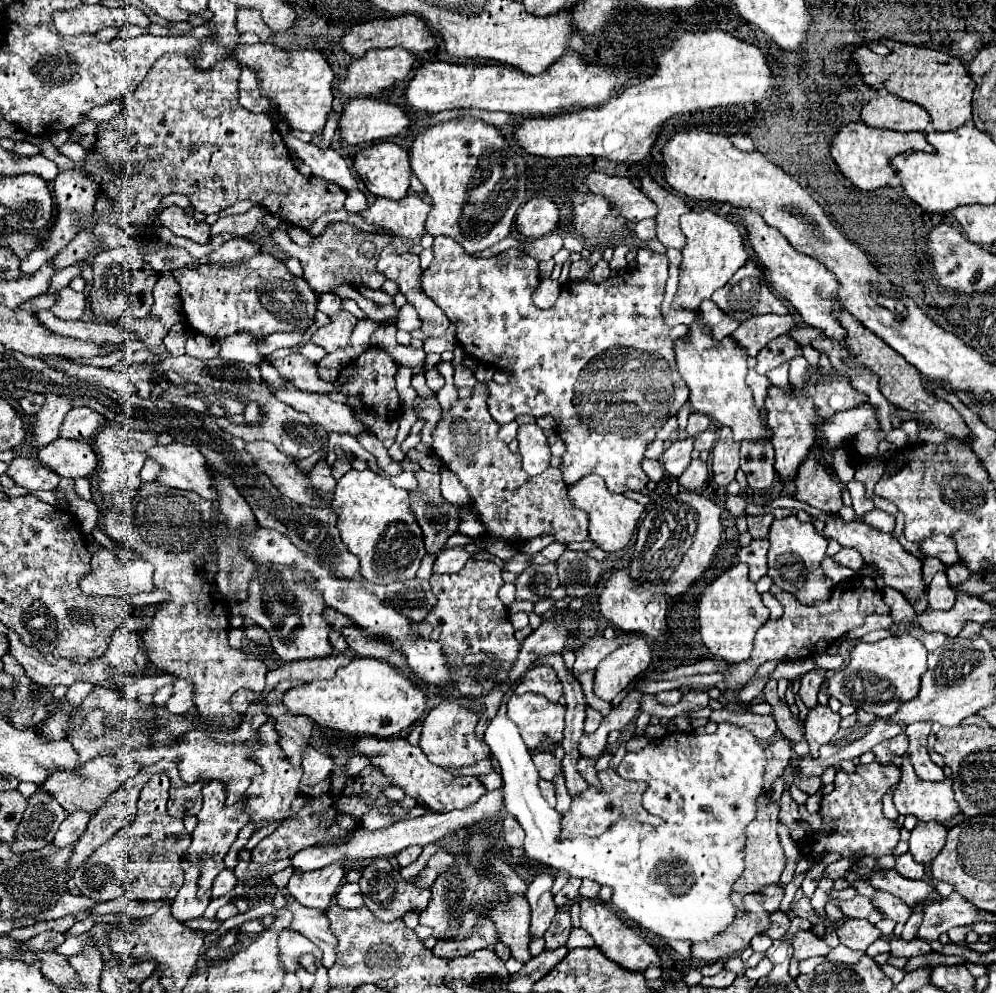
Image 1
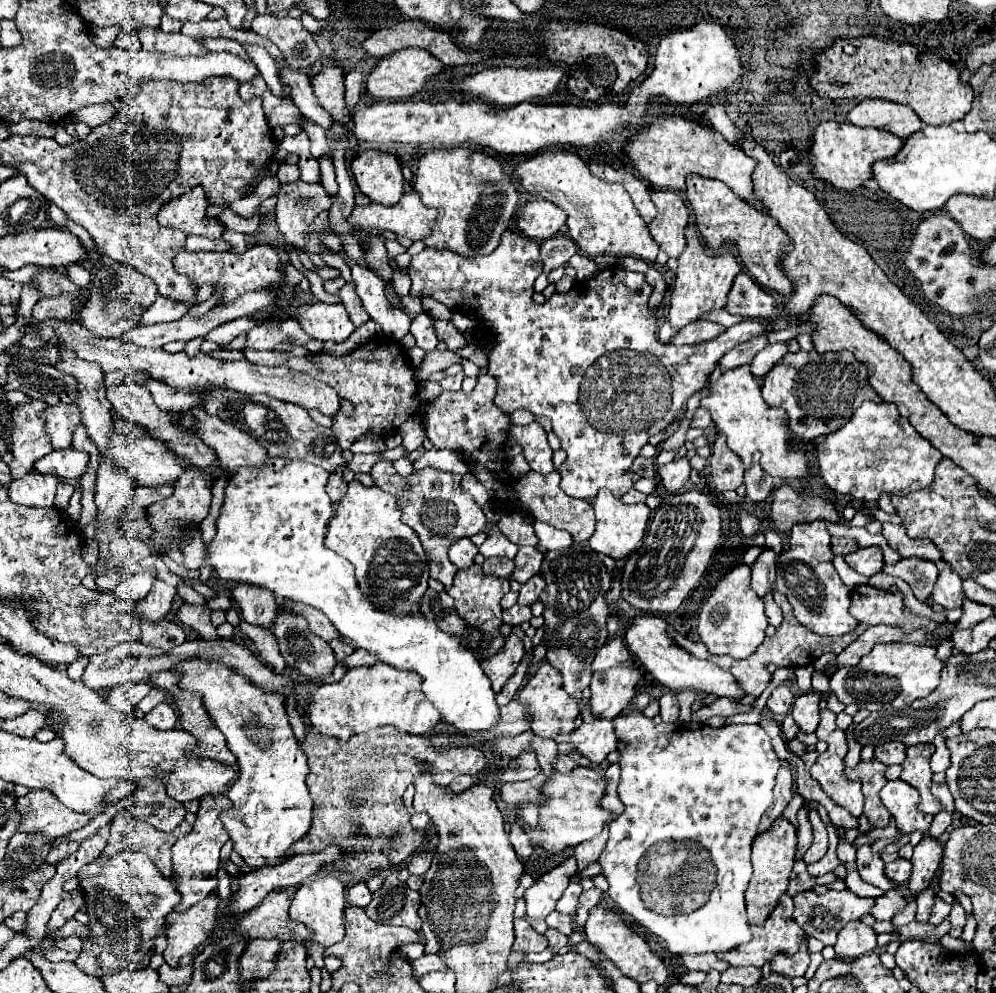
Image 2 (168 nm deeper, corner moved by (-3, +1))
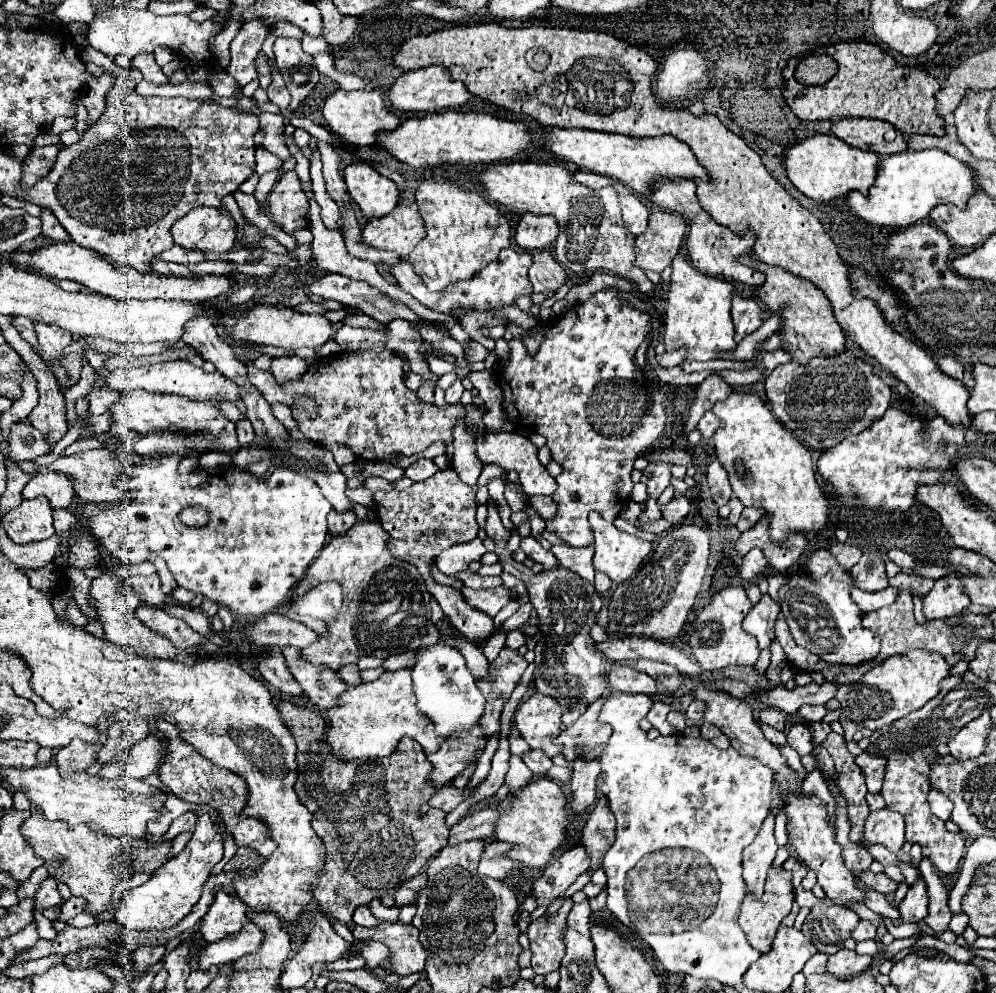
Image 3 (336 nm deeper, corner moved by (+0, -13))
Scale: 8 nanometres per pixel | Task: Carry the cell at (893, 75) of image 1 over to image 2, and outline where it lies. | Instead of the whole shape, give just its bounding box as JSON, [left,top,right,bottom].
[811,36,973,126]

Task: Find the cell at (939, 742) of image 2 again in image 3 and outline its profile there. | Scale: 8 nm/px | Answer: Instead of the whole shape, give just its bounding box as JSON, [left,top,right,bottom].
[928,790,952,820]

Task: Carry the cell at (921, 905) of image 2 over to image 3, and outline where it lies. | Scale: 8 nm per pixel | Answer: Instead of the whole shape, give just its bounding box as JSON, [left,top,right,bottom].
[920,860,952,934]

